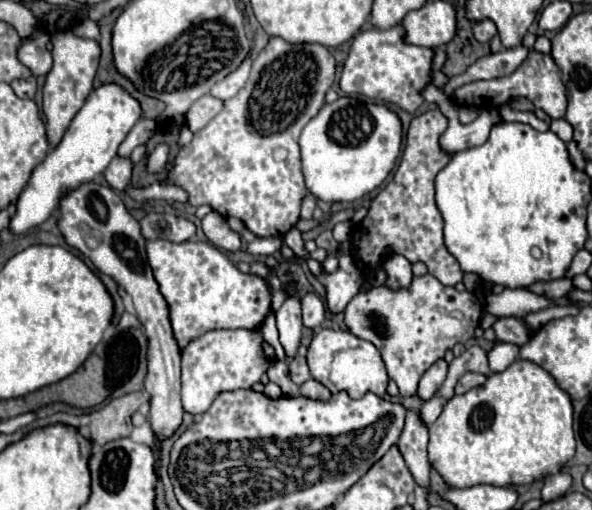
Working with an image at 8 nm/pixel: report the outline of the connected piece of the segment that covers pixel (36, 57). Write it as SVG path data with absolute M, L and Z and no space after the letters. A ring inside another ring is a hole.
M37 30L31 38L23 40L23 46L19 48L19 60L35 74L35 76L47 76L51 66L53 66L53 58L51 52L45 50L45 44L49 42L49 34Z

